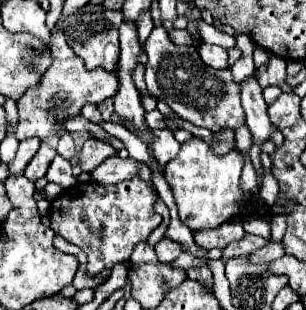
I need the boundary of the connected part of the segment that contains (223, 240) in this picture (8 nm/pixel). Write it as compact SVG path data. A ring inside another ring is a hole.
M231 220L231 222L221 224L219 228L194 233L194 240L198 246L205 248L205 250L211 250L211 248L221 248L223 250L231 242L241 240L245 236L247 236L247 232L243 230L241 222L239 220Z

